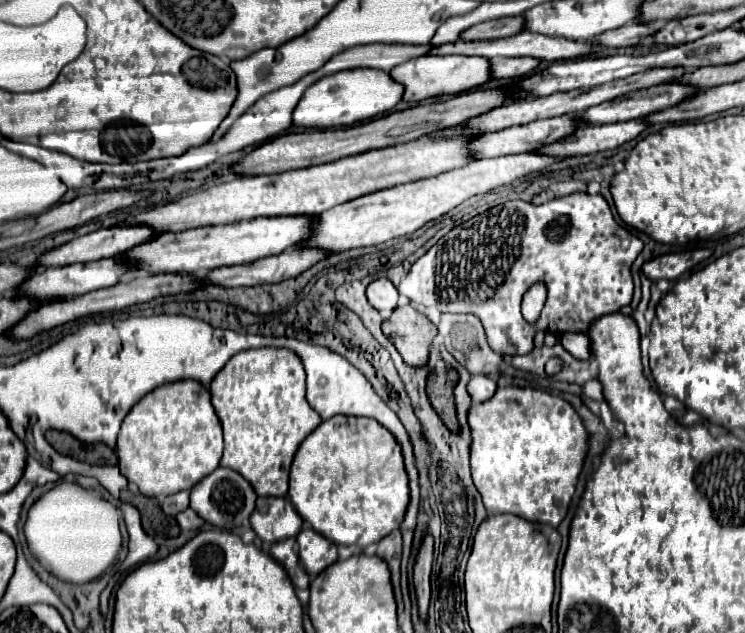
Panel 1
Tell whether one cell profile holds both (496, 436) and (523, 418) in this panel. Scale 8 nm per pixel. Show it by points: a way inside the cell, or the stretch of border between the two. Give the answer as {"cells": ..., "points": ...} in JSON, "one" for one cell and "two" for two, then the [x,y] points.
{"cells":"one","points":[[525,425]]}

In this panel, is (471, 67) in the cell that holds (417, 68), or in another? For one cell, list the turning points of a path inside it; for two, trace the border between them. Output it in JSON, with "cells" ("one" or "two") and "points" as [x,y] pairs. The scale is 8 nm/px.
{"cells":"one","points":[[442,75]]}

